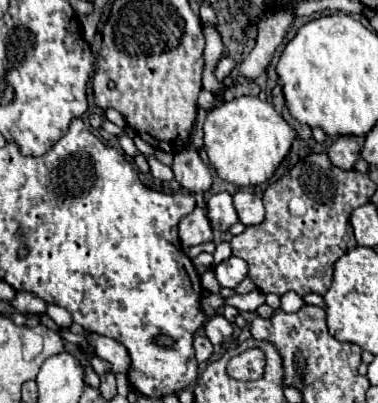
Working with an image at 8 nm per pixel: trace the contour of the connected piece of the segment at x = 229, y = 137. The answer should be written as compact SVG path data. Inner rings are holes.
M239 96L213 108L203 122L203 146L217 174L235 186L257 186L267 182L289 154L297 132L283 120L275 106L257 96Z

